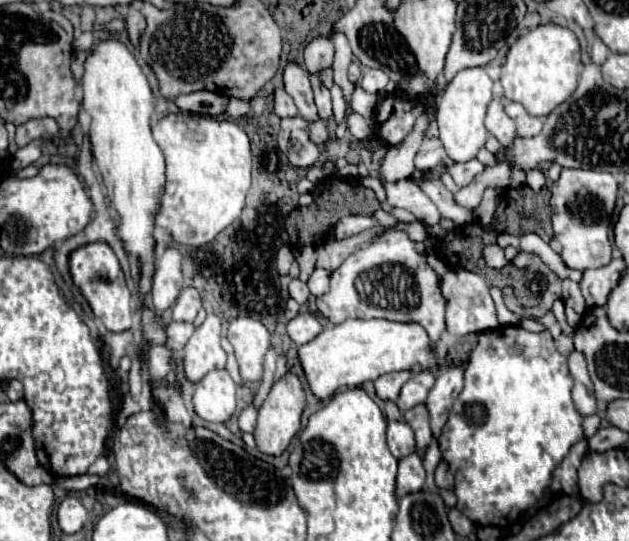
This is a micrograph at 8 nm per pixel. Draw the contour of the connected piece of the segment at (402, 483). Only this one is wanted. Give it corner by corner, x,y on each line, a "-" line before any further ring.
412,452
406,458
398,462
398,478
396,478
396,494
404,496
410,492
418,492
424,488
426,470
422,464
422,458

